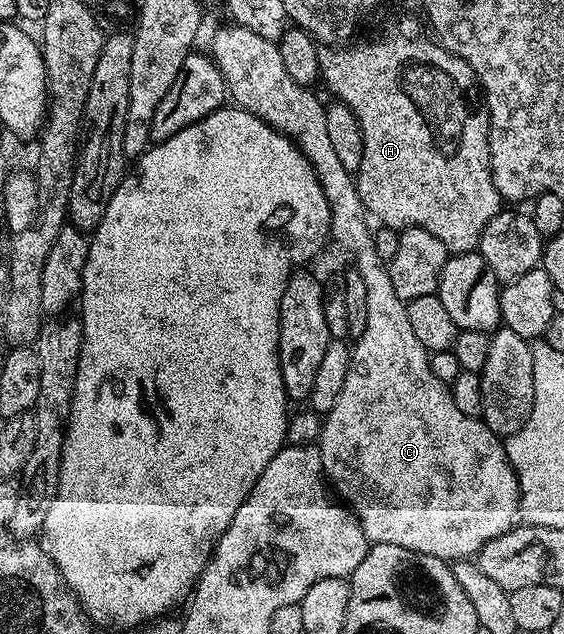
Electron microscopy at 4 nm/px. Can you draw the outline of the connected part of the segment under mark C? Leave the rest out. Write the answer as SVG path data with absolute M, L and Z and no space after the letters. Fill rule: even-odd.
M235 25L227 26L220 27L213 33L210 54L215 59L222 77L226 81L231 102L244 111L254 113L259 119L266 121L275 131L281 131L282 134L288 136L299 147L302 154L310 160L312 168L316 171L318 181L326 193L326 201L330 205L330 213L332 214L331 238L333 240L337 239L356 258L354 269L366 281L366 329L355 340L356 347L354 343L351 348L350 369L346 369L346 381L342 384L342 393L338 393L338 401L334 401L334 409L330 409L322 419L318 446L320 448L320 460L324 466L324 474L330 480L335 494L347 504L352 514L360 520L369 544L402 545L402 549L410 549L414 553L426 553L430 557L438 557L445 561L474 557L482 549L482 545L486 545L486 541L490 541L494 535L504 535L507 531L511 531L522 519L518 477L506 457L501 436L495 435L484 424L483 418L475 419L462 414L458 410L458 405L454 405L451 386L438 381L438 377L434 377L434 373L430 369L430 352L422 345L422 341L418 341L418 337L414 337L410 320L406 318L407 302L400 299L398 293L394 293L394 281L390 281L387 266L381 261L376 252L374 231L371 226L368 228L369 220L366 218L360 195L356 191L354 175L342 167L337 154L334 153L333 142L329 140L329 130L326 129L327 113L325 104L320 104L319 97L314 93L315 90L298 85L298 81L294 81L294 77L290 77L290 73L286 73L286 64L282 62L282 53L273 40L258 37L258 33L250 33L250 29L242 29Z

